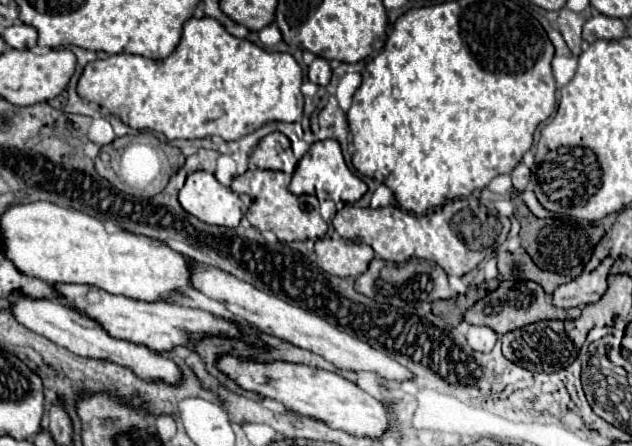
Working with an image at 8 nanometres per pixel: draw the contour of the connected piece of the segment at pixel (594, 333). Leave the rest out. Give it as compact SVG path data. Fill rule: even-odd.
M608 326L592 329L588 334L585 343L583 344L580 350L588 350L588 347L592 342L594 342L595 340L601 337L604 337L607 334L612 333L612 331L613 327L608 327Z

